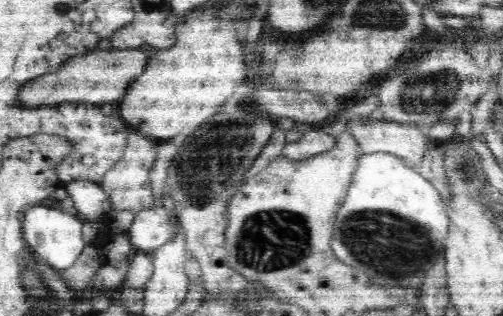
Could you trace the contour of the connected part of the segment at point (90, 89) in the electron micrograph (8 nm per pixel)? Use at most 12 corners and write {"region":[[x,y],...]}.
{"region":[[96,49],[23,83],[23,107],[112,103],[152,51]]}

